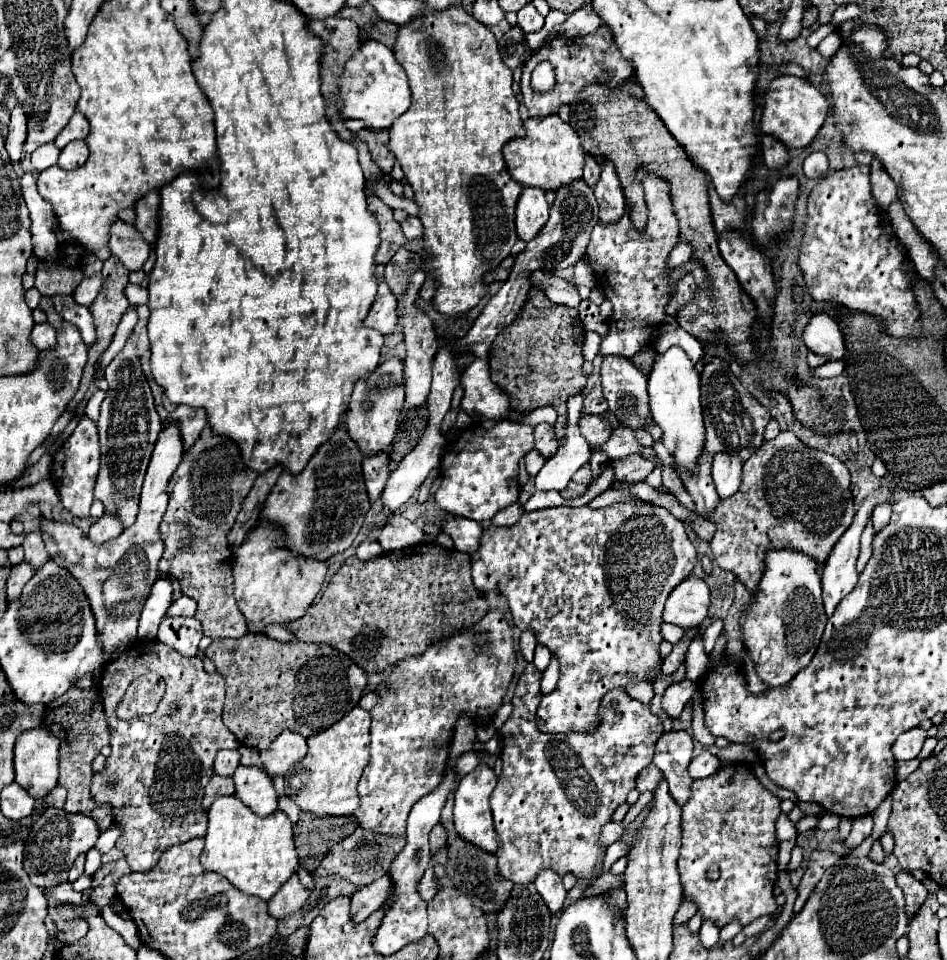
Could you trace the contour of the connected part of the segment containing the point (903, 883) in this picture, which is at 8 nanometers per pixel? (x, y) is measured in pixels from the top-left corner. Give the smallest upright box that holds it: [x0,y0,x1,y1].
[897,872,927,918]

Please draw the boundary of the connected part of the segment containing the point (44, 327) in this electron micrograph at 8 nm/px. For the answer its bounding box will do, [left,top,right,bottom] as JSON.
[31,324,57,350]

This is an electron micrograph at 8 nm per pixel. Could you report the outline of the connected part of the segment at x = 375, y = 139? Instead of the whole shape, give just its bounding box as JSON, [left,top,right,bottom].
[357,130,395,174]

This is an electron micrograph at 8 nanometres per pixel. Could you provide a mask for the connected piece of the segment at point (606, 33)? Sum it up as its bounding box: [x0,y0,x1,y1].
[521,24,635,118]

